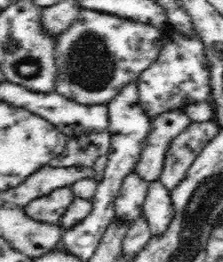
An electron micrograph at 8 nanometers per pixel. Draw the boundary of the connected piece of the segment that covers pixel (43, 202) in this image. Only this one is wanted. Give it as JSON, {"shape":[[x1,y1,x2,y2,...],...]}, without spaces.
{"shape":[[70,186,55,188,47,196,29,202,25,214,32,218,33,222,59,225,59,218,63,216,73,200,75,196]]}

